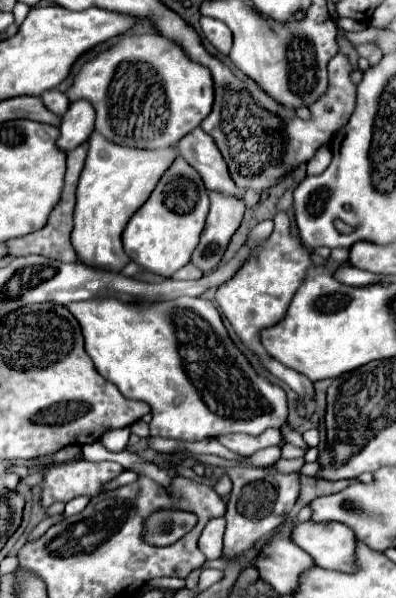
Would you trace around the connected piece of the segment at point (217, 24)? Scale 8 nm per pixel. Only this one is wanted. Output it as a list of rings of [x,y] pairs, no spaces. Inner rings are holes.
[[[201,17],[201,29],[207,37],[207,41],[223,55],[227,55],[231,51],[233,45],[233,35],[229,31],[229,27],[217,19],[211,17]]]

